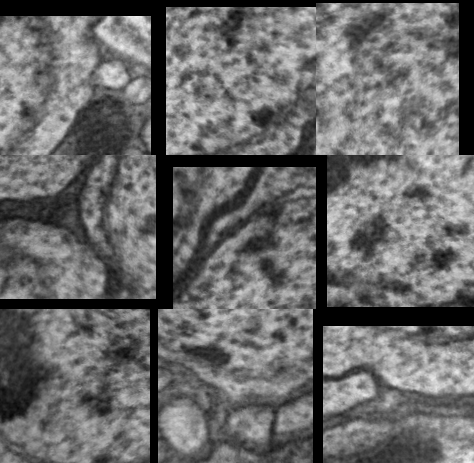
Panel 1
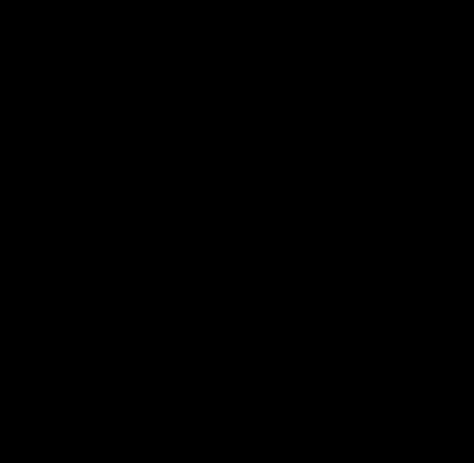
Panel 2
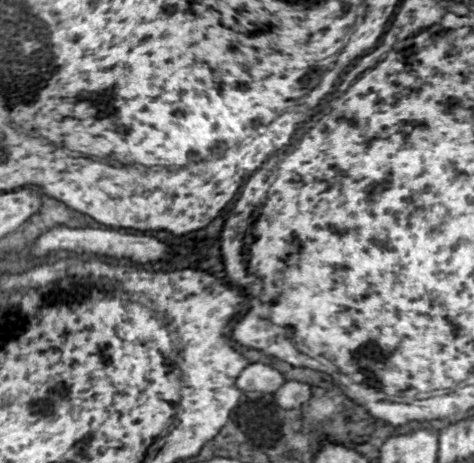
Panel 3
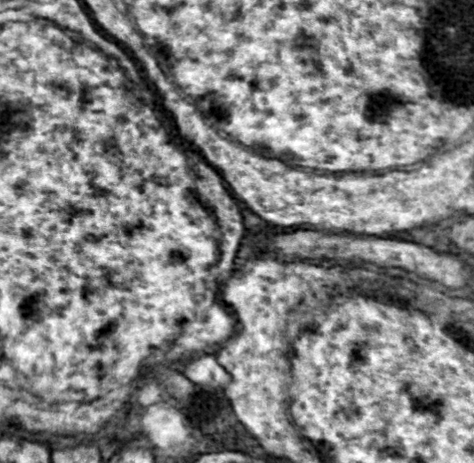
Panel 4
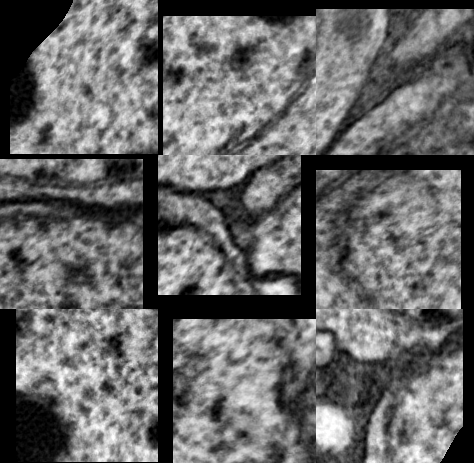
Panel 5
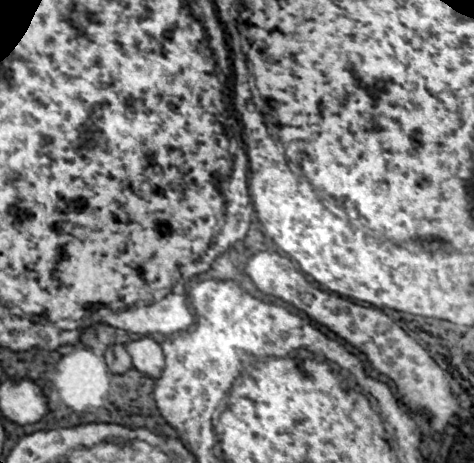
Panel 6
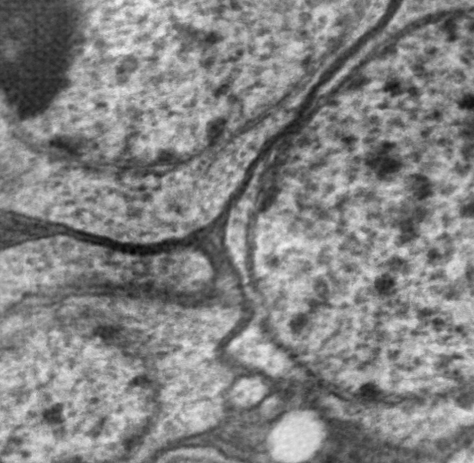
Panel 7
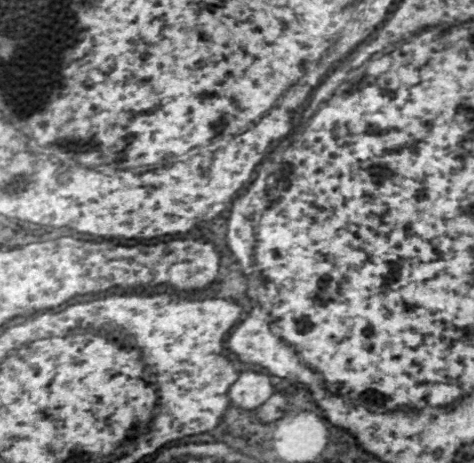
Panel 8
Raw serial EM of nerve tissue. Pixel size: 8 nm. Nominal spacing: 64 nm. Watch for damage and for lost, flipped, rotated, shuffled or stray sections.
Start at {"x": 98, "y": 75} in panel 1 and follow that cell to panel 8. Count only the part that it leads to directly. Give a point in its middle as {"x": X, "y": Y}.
{"x": 248, "y": 392}

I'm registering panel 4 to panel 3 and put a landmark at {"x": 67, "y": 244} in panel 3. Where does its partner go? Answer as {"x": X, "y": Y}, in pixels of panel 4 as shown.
{"x": 406, "y": 258}

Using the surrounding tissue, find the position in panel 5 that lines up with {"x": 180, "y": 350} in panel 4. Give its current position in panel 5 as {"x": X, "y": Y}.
{"x": 300, "y": 367}

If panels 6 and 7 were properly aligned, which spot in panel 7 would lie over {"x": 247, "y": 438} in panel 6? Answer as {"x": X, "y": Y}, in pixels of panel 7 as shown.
{"x": 126, "y": 413}

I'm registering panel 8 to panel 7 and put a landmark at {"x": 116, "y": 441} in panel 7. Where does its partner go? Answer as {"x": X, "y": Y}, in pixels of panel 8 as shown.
{"x": 121, "y": 438}

